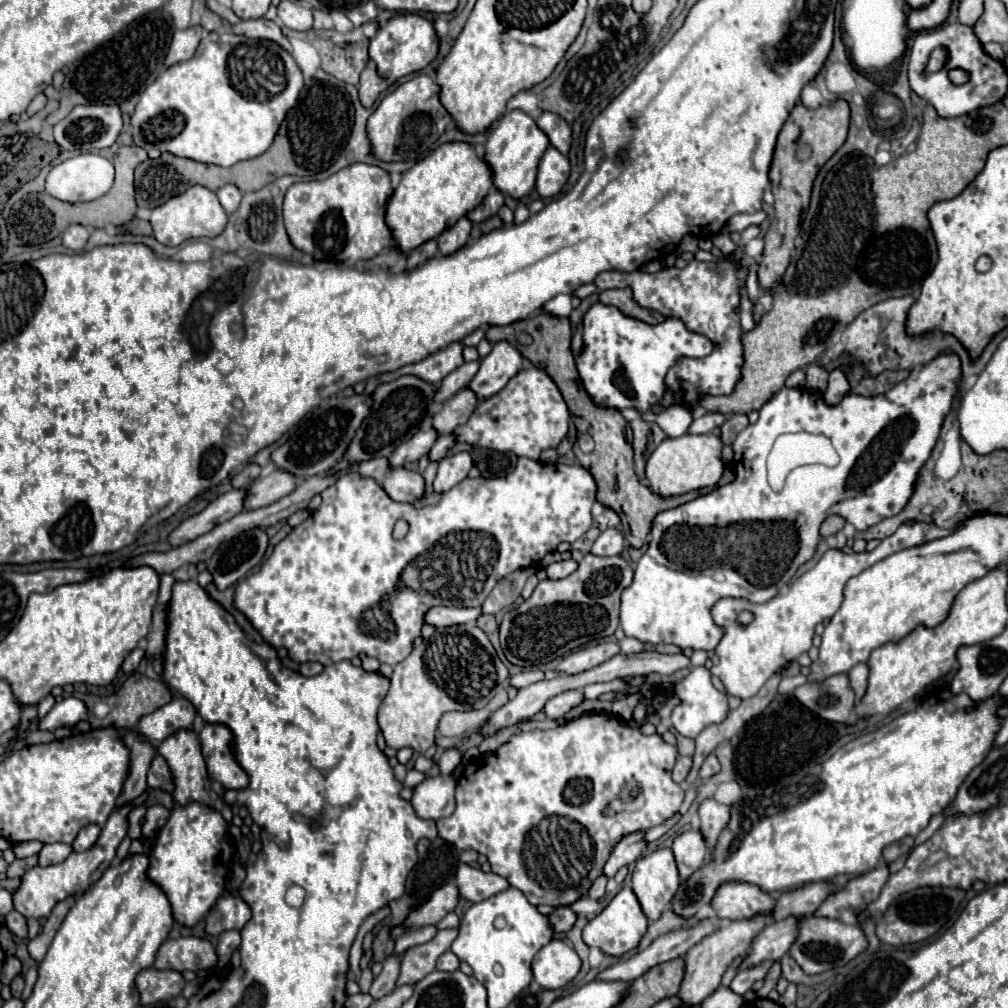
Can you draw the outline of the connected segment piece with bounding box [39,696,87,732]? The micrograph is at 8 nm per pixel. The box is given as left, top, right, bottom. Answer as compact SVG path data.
M69 696L65 700L57 702L51 708L51 712L45 718L41 718L39 728L53 732L59 726L75 726L81 720L87 720L87 706L79 698Z

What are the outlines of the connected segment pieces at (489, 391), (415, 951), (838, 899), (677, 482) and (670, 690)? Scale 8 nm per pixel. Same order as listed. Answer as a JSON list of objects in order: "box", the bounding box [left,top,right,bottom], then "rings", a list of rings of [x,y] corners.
[{"box":[467,342,523,402],"rings":[[[497,342],[489,356],[481,360],[481,368],[467,388],[475,392],[479,402],[483,402],[507,386],[507,382],[521,370],[521,362],[523,356],[519,350],[509,342]]]},{"box":[397,930,457,984],"rings":[[[439,930],[437,936],[421,946],[413,946],[405,952],[401,962],[401,974],[397,984],[417,984],[427,974],[435,970],[437,958],[449,950],[451,942],[457,938],[457,930]]]},{"box":[815,866,889,918],"rings":[[[887,866],[875,868],[859,878],[853,878],[845,890],[837,890],[833,892],[823,904],[821,908],[815,912],[815,916],[829,916],[829,918],[839,918],[839,910],[841,908],[859,908],[859,906],[867,906],[873,900],[877,900],[885,880],[889,878],[889,870]]]},{"box":[647,434,723,496],"rings":[[[683,434],[679,438],[665,438],[647,460],[649,488],[659,496],[679,496],[691,490],[715,486],[723,474],[721,462],[723,442],[717,434]]]},{"box":[661,666,729,738],"rings":[[[704,666],[690,668],[690,673],[682,681],[675,684],[665,683],[661,689],[665,692],[665,696],[677,696],[679,698],[679,704],[671,712],[671,724],[681,736],[695,738],[703,728],[723,722],[729,714],[727,696],[721,694],[714,687],[711,673]]]}]

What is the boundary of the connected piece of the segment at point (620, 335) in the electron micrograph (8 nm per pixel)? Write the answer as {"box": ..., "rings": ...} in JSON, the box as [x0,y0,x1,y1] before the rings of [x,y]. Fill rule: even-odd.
{"box":[577,304,713,412],"rings":[[[593,304],[583,318],[583,352],[577,358],[581,382],[595,404],[609,408],[637,408],[647,412],[665,394],[667,370],[681,356],[703,358],[713,350],[713,342],[689,332],[681,320],[665,320],[657,326],[633,320],[613,306]]]}

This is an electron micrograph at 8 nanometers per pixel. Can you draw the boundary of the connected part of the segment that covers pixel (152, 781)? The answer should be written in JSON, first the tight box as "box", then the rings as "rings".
{"box":[147,756,175,792],"rings":[[[155,756],[149,774],[147,774],[147,782],[153,790],[163,790],[163,792],[173,792],[175,784],[173,784],[173,774],[171,768],[167,764],[167,760],[163,756]]]}

